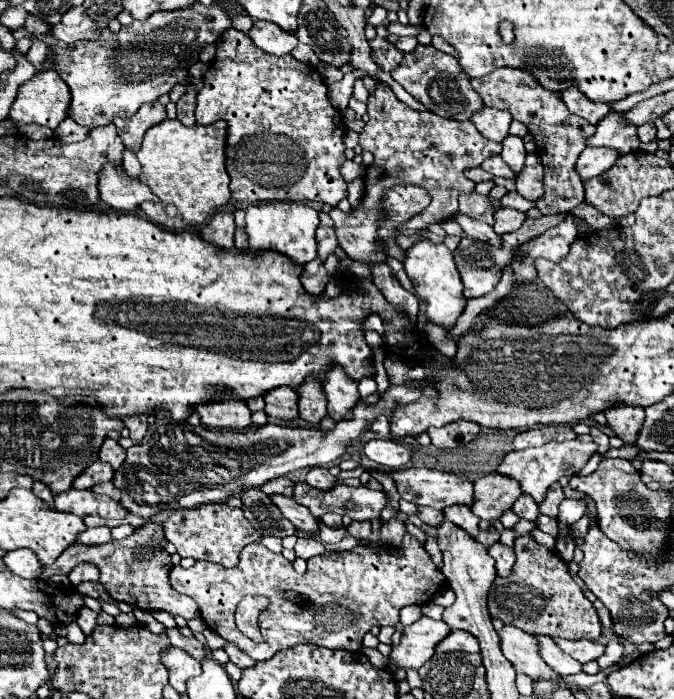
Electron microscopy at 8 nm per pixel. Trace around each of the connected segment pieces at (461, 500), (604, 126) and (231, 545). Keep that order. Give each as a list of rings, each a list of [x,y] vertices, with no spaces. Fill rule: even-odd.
[[[404,468],[386,474],[394,480],[400,496],[418,506],[444,510],[452,504],[472,506],[474,502],[472,482],[462,480],[456,474],[430,468]]]
[[[610,110],[610,114],[596,126],[596,134],[588,138],[588,146],[608,146],[616,148],[620,154],[636,152],[640,138],[636,126],[624,124],[624,114]]]
[[[204,504],[196,508],[174,510],[170,518],[164,522],[164,534],[168,542],[172,542],[182,558],[190,556],[194,560],[208,560],[228,568],[234,568],[240,560],[240,552],[244,546],[252,542],[260,542],[260,534],[252,528],[252,524],[244,518],[240,508],[230,508],[226,504]]]

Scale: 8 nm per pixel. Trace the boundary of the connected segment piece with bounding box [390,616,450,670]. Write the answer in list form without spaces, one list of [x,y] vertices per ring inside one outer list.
[[[422,616],[414,624],[404,626],[400,642],[396,646],[392,646],[390,660],[404,670],[408,670],[408,668],[418,670],[434,656],[436,644],[444,636],[448,636],[448,632],[450,632],[450,628],[442,620],[438,622],[438,620]]]

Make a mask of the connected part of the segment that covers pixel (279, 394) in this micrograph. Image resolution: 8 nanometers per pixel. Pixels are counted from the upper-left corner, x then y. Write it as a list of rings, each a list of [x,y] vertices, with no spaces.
[[[274,388],[264,396],[264,412],[282,422],[292,422],[298,418],[298,394],[292,388]]]

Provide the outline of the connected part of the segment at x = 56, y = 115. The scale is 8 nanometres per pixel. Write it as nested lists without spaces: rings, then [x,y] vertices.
[[[52,70],[34,74],[18,88],[18,96],[10,108],[8,118],[18,124],[40,124],[56,128],[68,112],[70,90]]]

